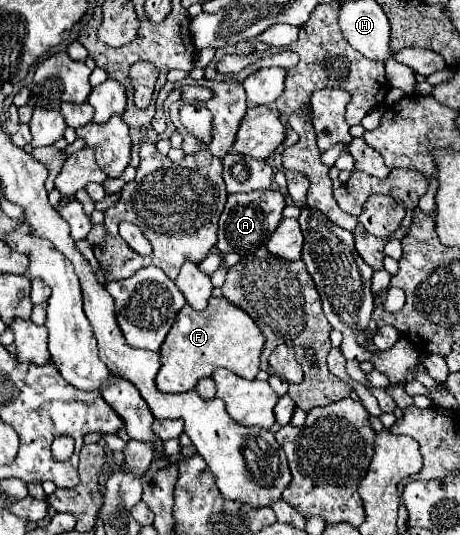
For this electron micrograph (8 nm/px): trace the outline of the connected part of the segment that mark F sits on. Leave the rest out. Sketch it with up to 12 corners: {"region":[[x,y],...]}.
{"region":[[226,297],[184,305],[156,387],[194,389],[220,367],[260,369],[264,335]]}

